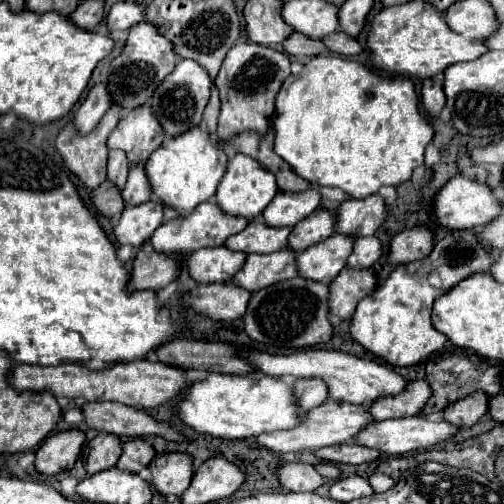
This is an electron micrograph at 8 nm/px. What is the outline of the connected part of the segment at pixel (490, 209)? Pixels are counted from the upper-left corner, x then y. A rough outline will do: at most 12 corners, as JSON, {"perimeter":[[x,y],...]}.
{"perimeter":[[453,176],[433,198],[447,230],[479,230],[501,212],[491,188]]}

